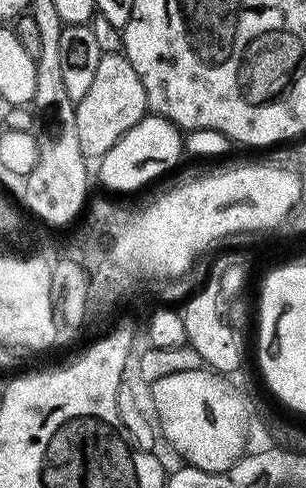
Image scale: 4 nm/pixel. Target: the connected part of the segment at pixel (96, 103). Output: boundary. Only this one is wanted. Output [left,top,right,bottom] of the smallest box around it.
[74,52,149,158]

